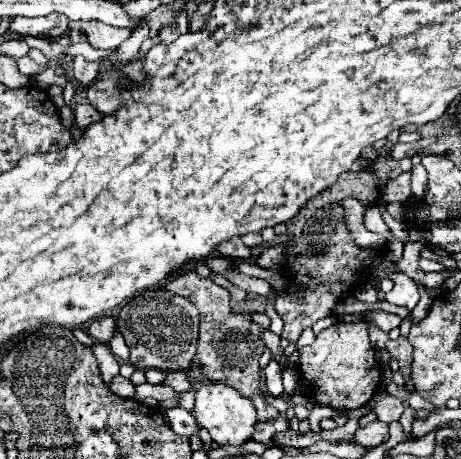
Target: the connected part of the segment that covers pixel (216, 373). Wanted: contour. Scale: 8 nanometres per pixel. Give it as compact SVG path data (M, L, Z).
M186 272L170 280L166 288L172 294L184 296L190 302L194 302L194 306L200 312L200 340L198 340L198 350L196 350L196 360L194 360L194 366L200 370L200 374L206 380L224 382L236 388L242 396L246 396L258 410L258 422L268 422L280 416L278 410L264 400L262 388L260 388L262 376L260 376L258 358L262 356L264 346L266 346L260 336L264 332L264 326L260 326L258 322L250 320L248 316L240 312L232 312L230 302L228 302L228 292L220 288L218 284L214 284L210 278L198 276L196 272Z

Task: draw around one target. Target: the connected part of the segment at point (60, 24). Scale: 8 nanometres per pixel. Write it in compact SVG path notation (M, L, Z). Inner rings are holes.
M48 14L48 16L38 16L38 18L14 18L10 24L10 30L18 34L30 34L36 38L60 38L68 30L68 18L64 14Z

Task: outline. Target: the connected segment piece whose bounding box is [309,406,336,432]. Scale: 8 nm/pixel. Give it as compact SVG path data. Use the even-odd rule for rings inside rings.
M314 407L309 415L309 423L311 426L311 430L314 432L320 432L321 426L319 422L322 420L322 417L330 417L334 413L336 413L336 411L330 407Z

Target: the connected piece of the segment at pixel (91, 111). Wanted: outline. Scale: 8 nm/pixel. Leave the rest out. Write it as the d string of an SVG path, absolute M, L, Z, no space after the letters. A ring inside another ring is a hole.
M77 103L72 106L74 110L75 123L78 124L78 128L88 128L88 124L97 122L103 118L103 116L88 103ZM88 115L92 120L88 120Z

